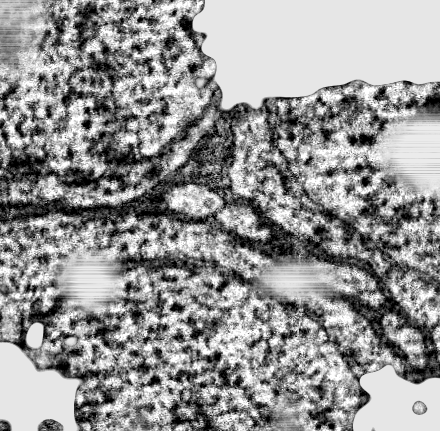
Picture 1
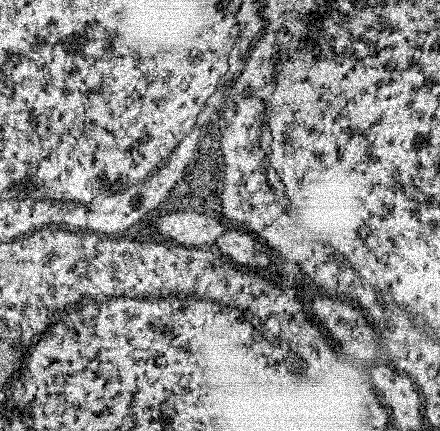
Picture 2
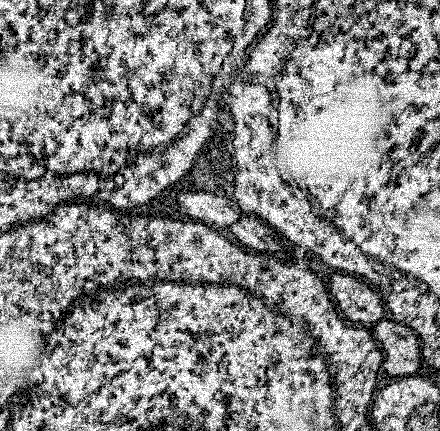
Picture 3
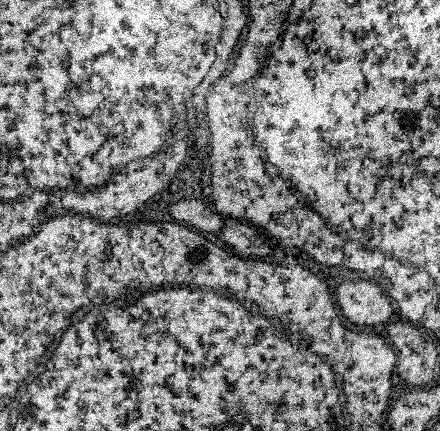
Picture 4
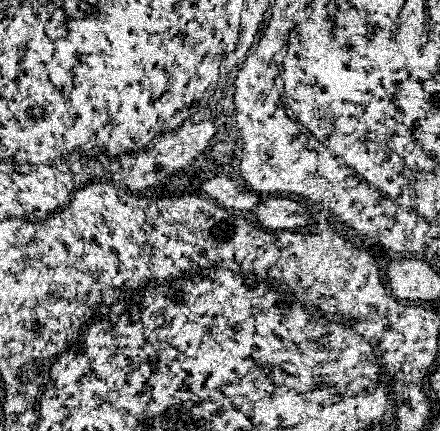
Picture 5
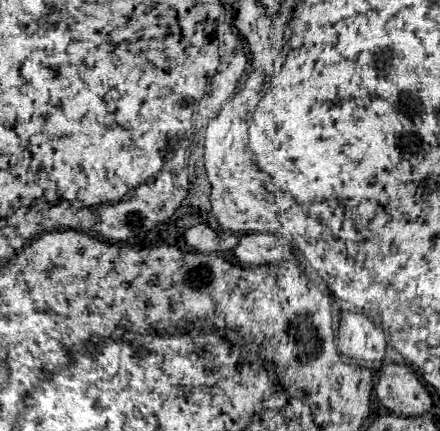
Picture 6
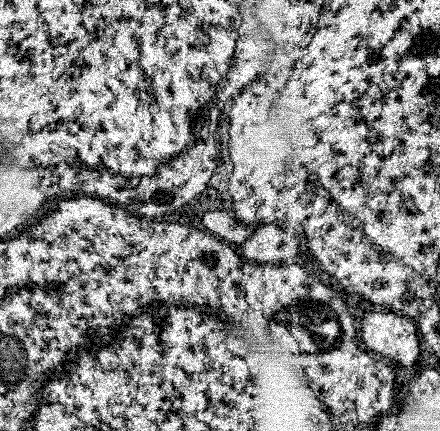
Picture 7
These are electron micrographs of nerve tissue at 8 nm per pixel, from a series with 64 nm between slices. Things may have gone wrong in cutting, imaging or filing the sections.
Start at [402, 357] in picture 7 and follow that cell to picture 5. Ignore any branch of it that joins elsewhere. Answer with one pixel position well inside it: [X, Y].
[413, 280]

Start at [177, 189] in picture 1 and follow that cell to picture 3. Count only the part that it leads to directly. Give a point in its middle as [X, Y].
[208, 208]

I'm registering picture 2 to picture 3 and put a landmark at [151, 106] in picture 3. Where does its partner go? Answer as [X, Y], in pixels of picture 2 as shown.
[135, 142]

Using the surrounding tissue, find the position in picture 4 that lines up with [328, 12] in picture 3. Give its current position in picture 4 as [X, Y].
[299, 18]

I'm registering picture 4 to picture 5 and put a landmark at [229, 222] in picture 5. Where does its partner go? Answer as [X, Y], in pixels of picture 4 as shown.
[203, 248]

